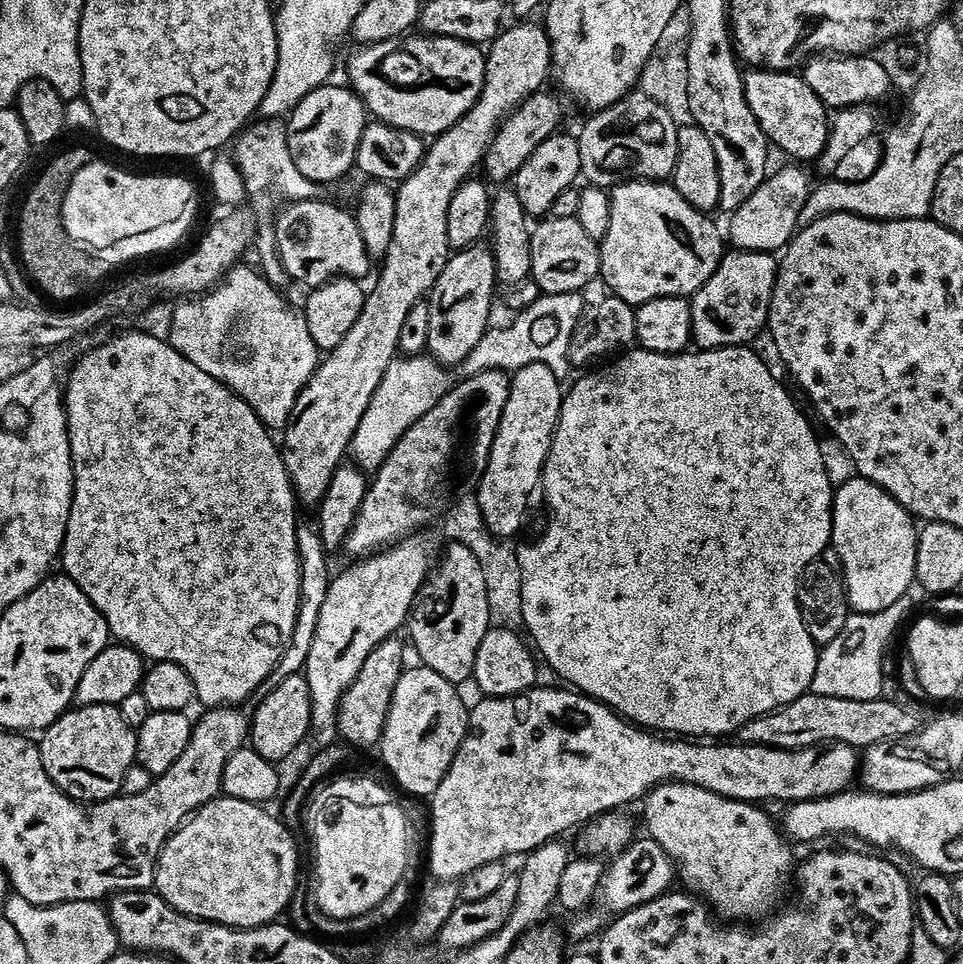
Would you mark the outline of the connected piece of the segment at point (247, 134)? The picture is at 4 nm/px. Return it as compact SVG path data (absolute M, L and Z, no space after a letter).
M264 120L260 123L262 124L253 123L247 127L234 144L233 157L244 176L247 193L258 195L261 204L268 208L285 208L299 201L319 199L322 194L321 187L306 179L304 173L294 164L287 129L283 129L278 125L281 123L274 120Z

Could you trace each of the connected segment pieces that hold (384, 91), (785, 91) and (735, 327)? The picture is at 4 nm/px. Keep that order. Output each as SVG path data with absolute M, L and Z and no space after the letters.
M464 43L461 48L458 48L458 56L456 56L458 73L449 72L445 76L445 81L453 83L458 90L442 89L430 90L430 92L422 90L414 94L396 92L394 88L384 84L385 75L376 78L376 74L383 67L381 64L386 58L385 51L387 49L383 44L360 47L358 56L352 60L352 70L347 74L367 110L377 121L392 128L402 129L404 132L412 132L421 138L435 138L453 128L479 102L485 84L487 62L485 53L477 45Z
M752 70L749 73L744 76L746 102L750 102L750 110L768 136L769 145L784 151L796 162L819 161L828 145L830 109L814 94L803 75L767 70Z
M729 251L718 270L691 297L692 340L700 350L710 348L742 348L751 345L752 339L765 331L768 311L776 285L778 260L771 252Z

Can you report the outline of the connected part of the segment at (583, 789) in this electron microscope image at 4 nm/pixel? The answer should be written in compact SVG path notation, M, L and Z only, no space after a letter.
M537 686L520 696L493 696L481 699L477 708L470 712L470 727L468 737L462 742L450 770L445 774L438 790L431 796L432 804L432 849L428 852L428 864L432 867L435 879L440 882L459 882L487 864L498 864L507 861L507 856L523 857L525 854L542 847L546 843L563 837L563 832L571 828L579 829L581 826L593 821L597 816L606 812L627 809L627 804L643 801L648 793L652 792L659 784L675 782L689 784L702 790L710 790L714 794L724 796L728 800L743 800L745 804L759 805L760 800L788 800L787 802L803 802L806 800L826 800L836 796L849 787L851 780L857 779L862 767L862 756L857 749L845 744L829 744L818 748L803 748L800 752L787 752L781 748L763 748L753 744L739 742L681 742L676 738L661 738L648 730L641 730L629 721L621 718L612 709L607 708L599 700L583 695L575 690L548 688L552 686Z

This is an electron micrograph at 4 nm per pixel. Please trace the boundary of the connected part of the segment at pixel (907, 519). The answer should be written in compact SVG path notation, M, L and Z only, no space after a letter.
M863 478L848 480L835 489L832 497L832 543L831 551L836 551L840 559L844 587L848 590L848 602L853 613L873 616L882 610L892 610L894 602L909 595L916 584L916 542L917 521L888 492L874 482Z

